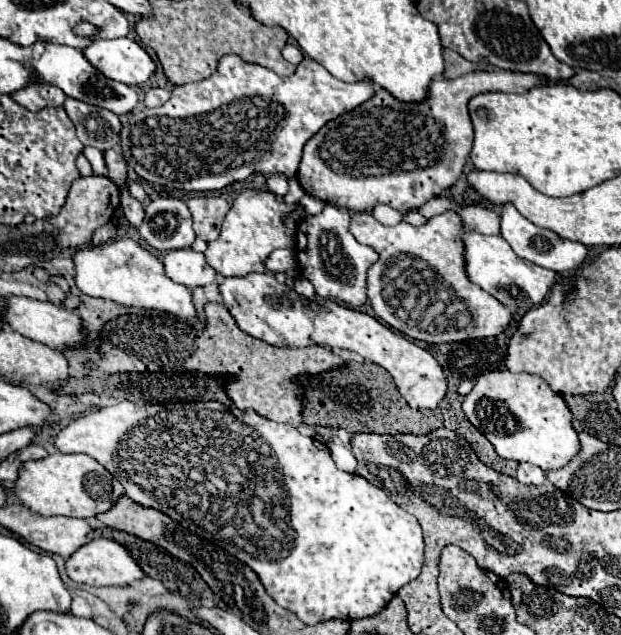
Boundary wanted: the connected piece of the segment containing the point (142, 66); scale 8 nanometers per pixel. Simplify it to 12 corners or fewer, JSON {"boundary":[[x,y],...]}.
{"boundary":[[131,38],[93,42],[83,56],[105,78],[139,86],[155,62]]}

